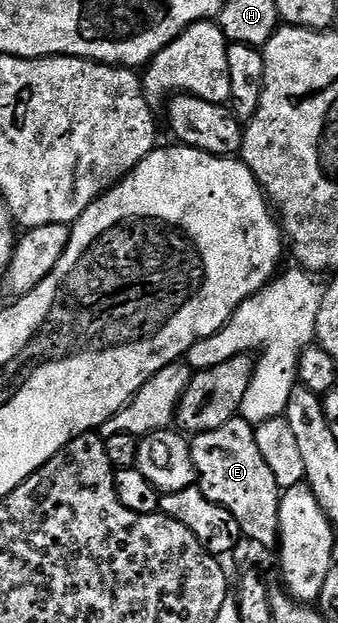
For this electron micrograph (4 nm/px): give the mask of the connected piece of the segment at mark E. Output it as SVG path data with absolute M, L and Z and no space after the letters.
M237 416L217 427L217 431L194 434L190 442L197 484L205 499L228 509L233 519L237 519L248 542L256 541L274 550L279 543L281 490L277 479L273 479L273 471L265 464L265 458L257 448L255 426Z

